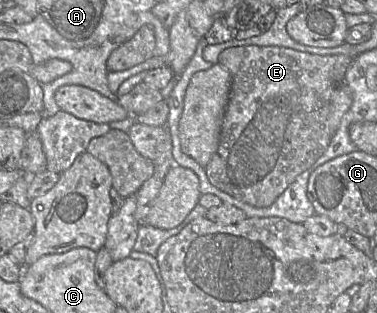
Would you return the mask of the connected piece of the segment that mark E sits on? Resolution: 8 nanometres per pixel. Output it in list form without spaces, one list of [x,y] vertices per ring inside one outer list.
[[[247,45],[223,50],[218,63],[231,74],[231,89],[219,146],[205,167],[211,184],[253,207],[271,206],[296,177],[326,151],[332,137],[328,124],[332,94],[345,82],[353,59],[343,54],[318,55],[279,46]]]

